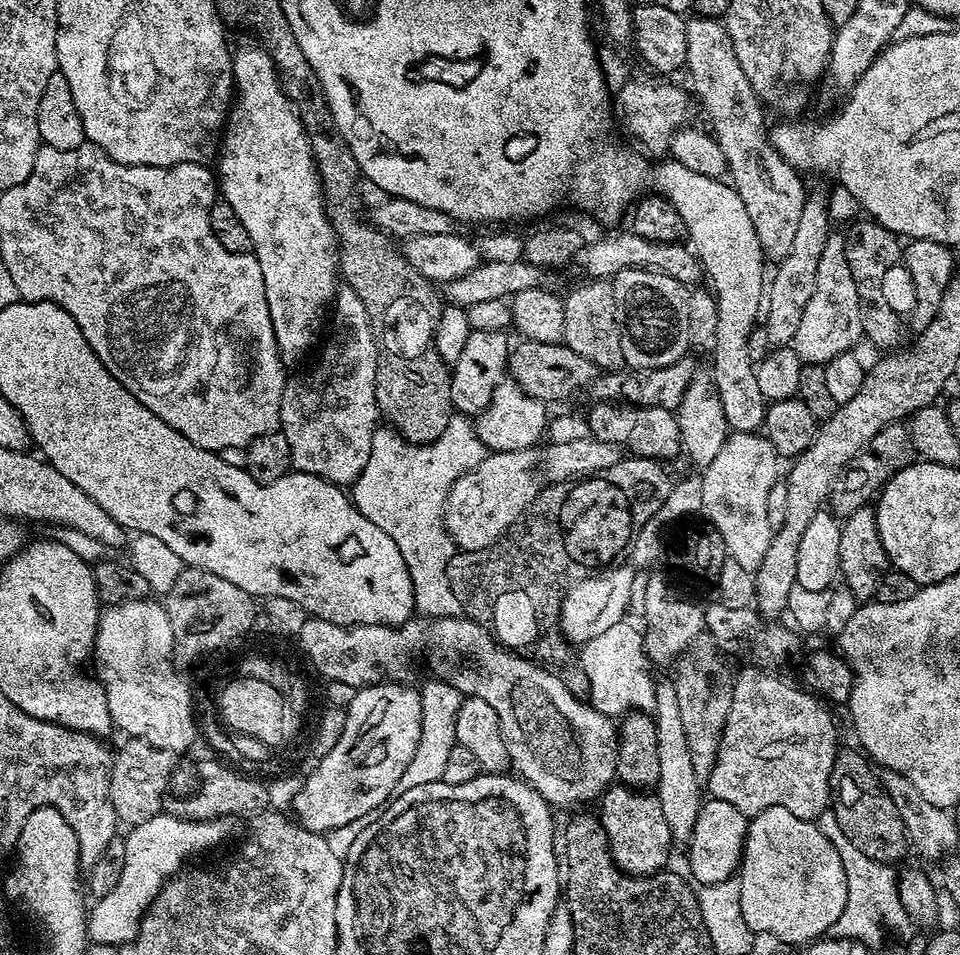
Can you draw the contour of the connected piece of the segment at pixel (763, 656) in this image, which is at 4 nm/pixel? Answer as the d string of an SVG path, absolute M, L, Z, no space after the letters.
M714 600L712 604L706 604L704 609L705 631L725 655L738 654L748 648L751 663L755 667L774 672L800 648L801 637L791 627L788 629L780 625L780 622L764 623L763 617L753 607L728 607L719 600Z

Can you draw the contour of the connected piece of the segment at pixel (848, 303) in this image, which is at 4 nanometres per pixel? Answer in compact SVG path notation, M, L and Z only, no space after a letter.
M829 235L826 250L822 250L822 262L818 262L818 278L814 282L814 295L806 311L802 313L802 323L798 334L794 334L790 347L796 351L801 364L829 364L838 354L853 351L856 343L864 336L860 317L858 290L850 274L850 262L844 249L843 235Z

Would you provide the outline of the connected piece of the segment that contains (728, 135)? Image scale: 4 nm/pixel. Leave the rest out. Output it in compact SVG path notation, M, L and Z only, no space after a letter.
M697 15L695 19L689 19L686 26L686 73L688 72L688 80L692 83L691 95L695 99L697 96L704 103L704 112L712 123L711 131L728 163L730 183L746 205L746 214L750 214L750 222L754 222L754 234L758 234L758 242L765 257L772 262L782 261L786 254L790 254L790 246L794 246L794 233L802 218L806 187L800 181L803 180L801 173L790 167L772 144L770 124L764 121L765 109L762 101L750 86L746 74L742 74L742 66L738 62L738 54L734 54L727 28L719 19L710 16Z

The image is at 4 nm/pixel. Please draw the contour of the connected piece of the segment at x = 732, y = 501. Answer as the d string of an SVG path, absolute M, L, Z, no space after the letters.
M732 432L712 462L703 469L704 500L702 512L712 521L711 527L722 534L729 559L750 573L762 564L769 550L774 529L767 517L770 490L779 483L780 457L765 435Z

